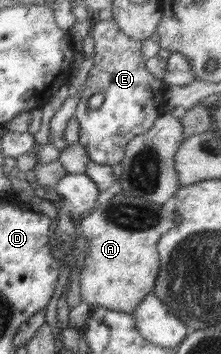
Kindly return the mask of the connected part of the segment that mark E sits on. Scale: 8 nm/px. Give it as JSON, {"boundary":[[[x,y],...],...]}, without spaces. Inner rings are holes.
{"boundary":[[[113,18],[96,19],[90,34],[95,41],[93,68],[74,115],[81,129],[79,143],[85,147],[91,161],[118,168],[127,144],[135,136],[148,132],[160,116],[163,106],[166,105],[163,94],[169,86],[155,79],[155,74],[146,68],[147,58],[140,53],[142,41],[121,32]],[[98,92],[105,97],[103,104],[97,110],[91,110],[87,103]]]}

